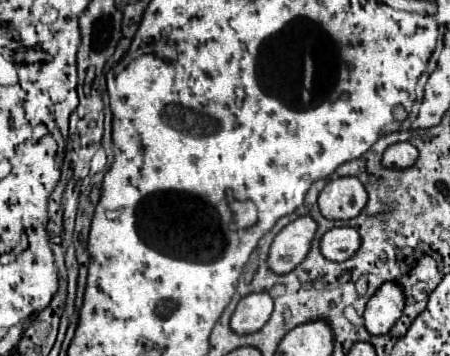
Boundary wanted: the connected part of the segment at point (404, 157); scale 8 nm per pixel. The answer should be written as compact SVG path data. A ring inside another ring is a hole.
M395 143L385 149L381 163L389 169L405 169L417 161L417 155L419 151L411 143Z

